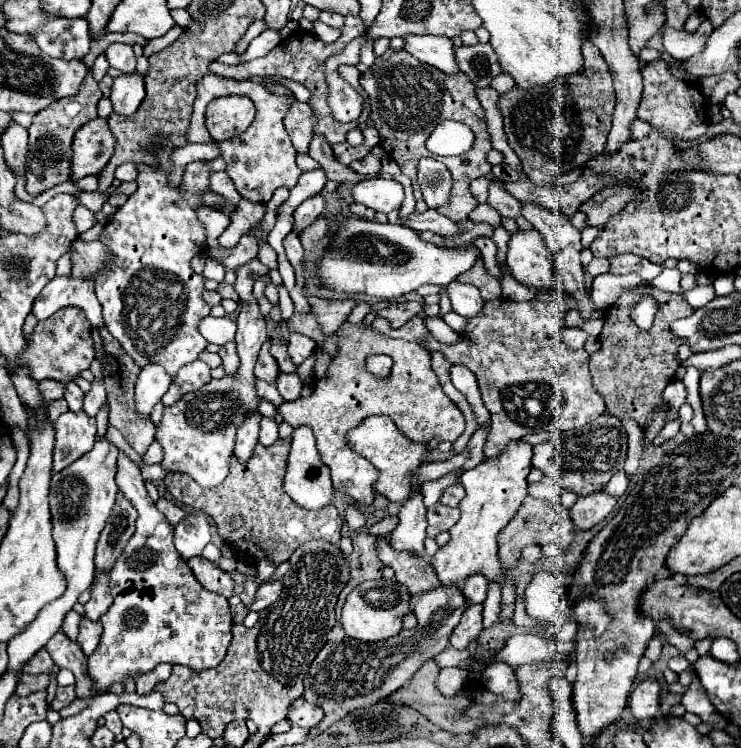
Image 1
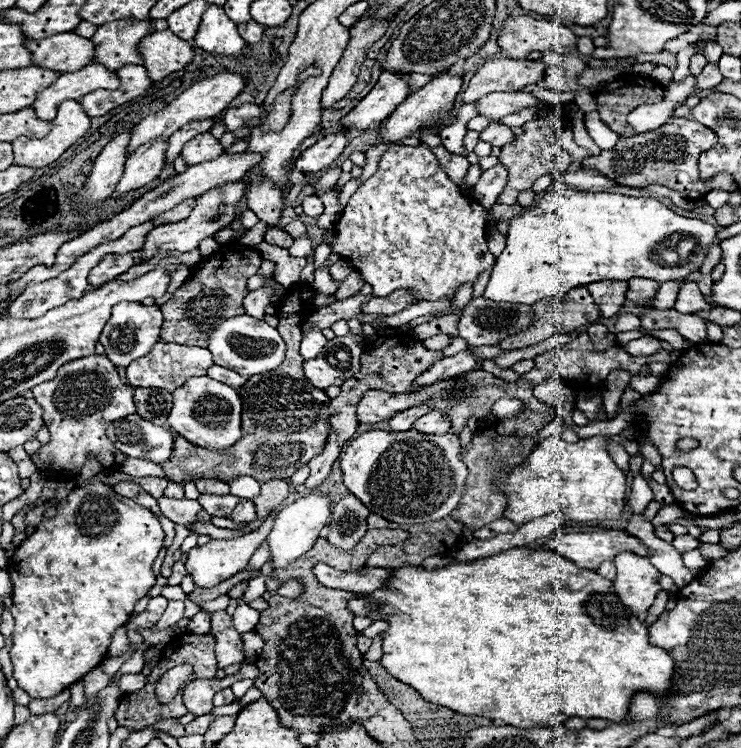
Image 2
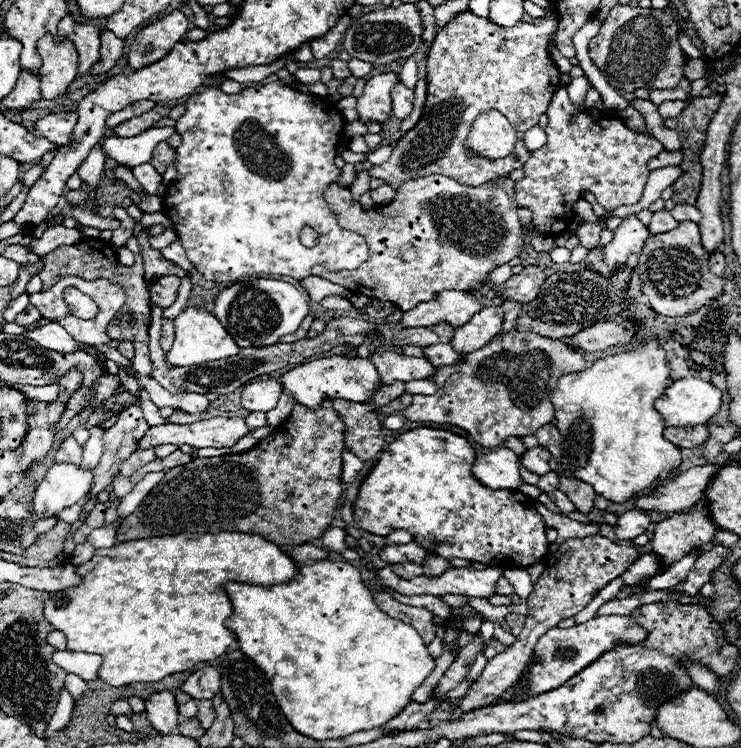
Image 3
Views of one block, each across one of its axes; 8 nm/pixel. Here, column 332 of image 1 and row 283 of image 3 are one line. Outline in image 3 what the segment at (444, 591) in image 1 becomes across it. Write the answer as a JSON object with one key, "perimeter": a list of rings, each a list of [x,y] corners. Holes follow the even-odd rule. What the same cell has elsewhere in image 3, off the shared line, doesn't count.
{"perimeter":[[[684,220],[674,232],[650,236],[638,258],[638,274],[642,294],[648,298],[650,308],[662,316],[686,316],[706,306],[722,290],[724,280],[714,276],[708,268],[706,250],[700,244],[698,224]]]}

